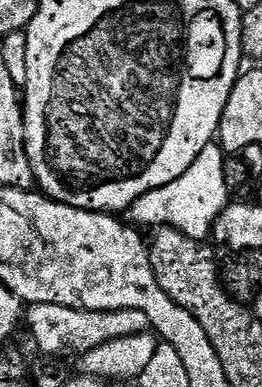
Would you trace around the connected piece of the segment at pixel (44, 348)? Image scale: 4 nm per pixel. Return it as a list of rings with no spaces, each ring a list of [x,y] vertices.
[[[31,304],[25,312],[24,324],[30,327],[30,336],[35,346],[42,351],[39,353],[50,358],[62,358],[58,356],[66,356],[69,352],[81,354],[104,342],[133,336],[136,331],[136,316],[133,312],[85,312],[55,304]]]

